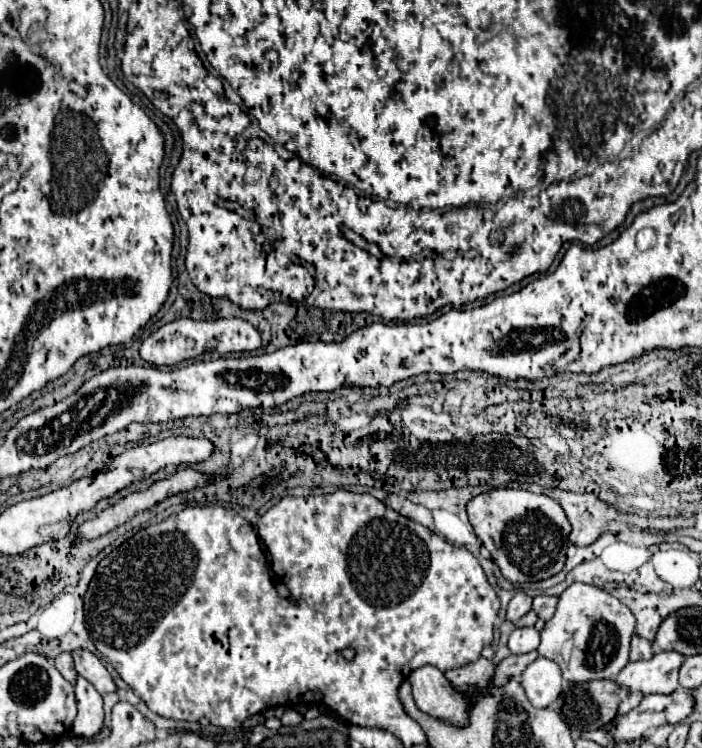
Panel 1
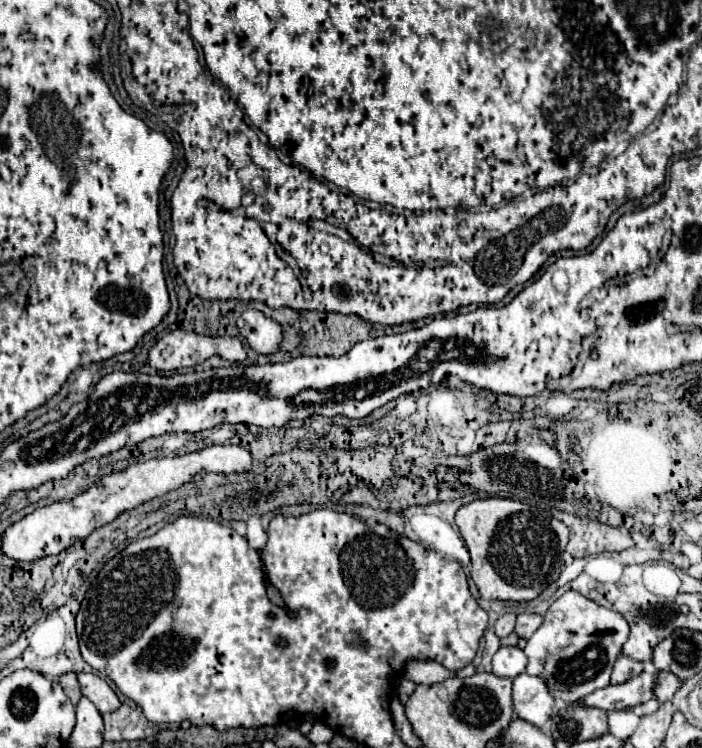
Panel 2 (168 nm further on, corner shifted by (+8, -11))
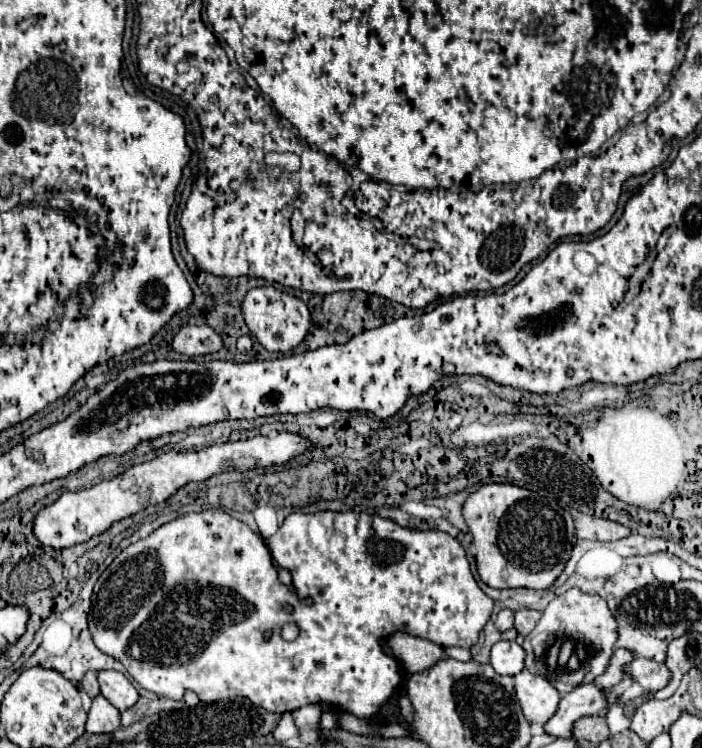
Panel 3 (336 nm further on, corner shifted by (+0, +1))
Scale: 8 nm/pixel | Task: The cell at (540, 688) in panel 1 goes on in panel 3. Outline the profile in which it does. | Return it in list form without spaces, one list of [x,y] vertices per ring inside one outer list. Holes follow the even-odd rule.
[[[522,670],[514,676],[514,688],[516,698],[522,706],[522,714],[530,724],[546,724],[552,718],[552,714],[558,708],[560,694],[546,678]]]

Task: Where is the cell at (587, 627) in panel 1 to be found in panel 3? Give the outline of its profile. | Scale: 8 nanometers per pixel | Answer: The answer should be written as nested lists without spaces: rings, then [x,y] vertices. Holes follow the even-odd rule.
[[[572,588],[562,596],[554,598],[546,606],[540,622],[526,636],[522,644],[522,648],[526,650],[524,668],[532,674],[544,676],[546,680],[552,682],[552,686],[560,694],[564,694],[568,688],[592,682],[596,676],[600,676],[606,670],[614,652],[616,638],[618,638],[618,624],[606,606],[606,600],[596,594],[590,596],[580,592],[578,588]],[[536,644],[544,646],[544,652],[540,656],[536,656],[534,652]]]

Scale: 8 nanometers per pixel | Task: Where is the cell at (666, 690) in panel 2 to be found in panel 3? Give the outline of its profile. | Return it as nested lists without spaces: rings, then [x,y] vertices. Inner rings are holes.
[[[634,656],[632,662],[624,664],[624,672],[628,672],[628,676],[632,676],[632,680],[636,680],[646,692],[656,692],[670,680],[670,670],[666,664],[638,656]]]

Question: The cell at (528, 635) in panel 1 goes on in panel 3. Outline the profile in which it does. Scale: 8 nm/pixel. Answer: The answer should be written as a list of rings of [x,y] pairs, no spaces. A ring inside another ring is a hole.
[[[500,640],[490,650],[490,666],[500,676],[516,676],[524,668],[526,652],[516,642]]]

